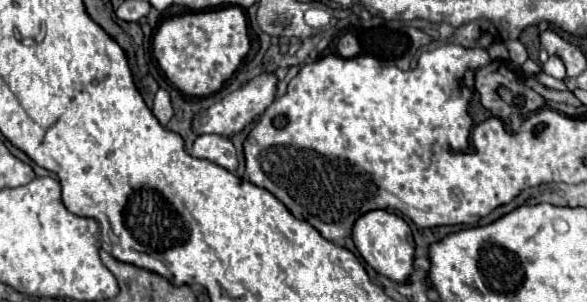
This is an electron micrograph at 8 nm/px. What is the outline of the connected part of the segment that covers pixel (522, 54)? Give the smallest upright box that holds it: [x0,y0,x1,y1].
[506,40,529,66]

